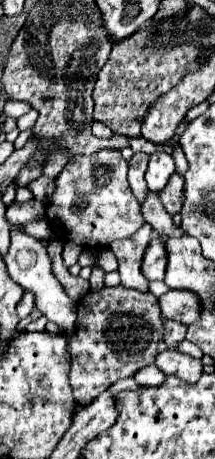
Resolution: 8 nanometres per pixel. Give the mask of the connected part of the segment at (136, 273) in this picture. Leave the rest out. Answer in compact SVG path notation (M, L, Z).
M143 223L143 227L135 231L133 237L111 243L109 249L115 253L119 261L119 273L121 273L123 287L147 291L147 279L141 275L141 259L151 241L151 235L153 235L151 225Z

